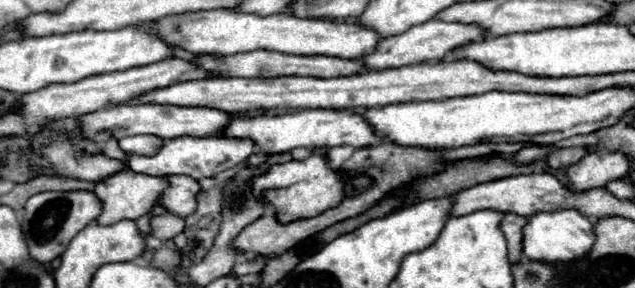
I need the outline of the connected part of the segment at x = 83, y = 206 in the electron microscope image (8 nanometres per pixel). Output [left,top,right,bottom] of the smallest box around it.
[21,192,101,264]

